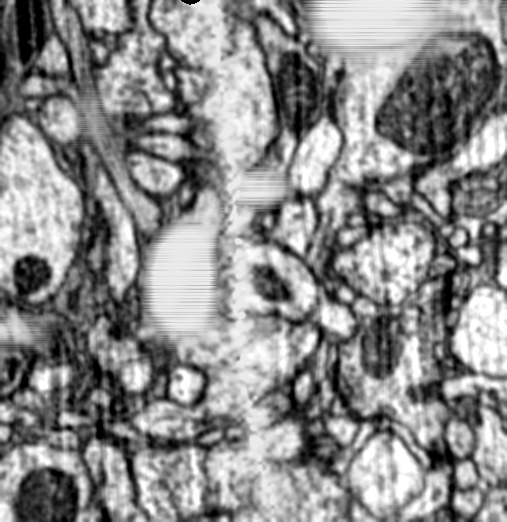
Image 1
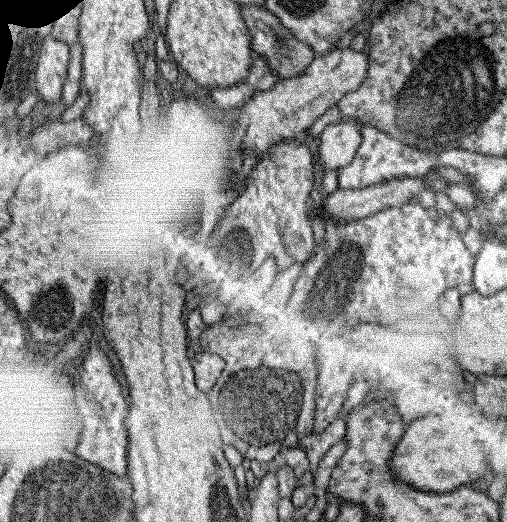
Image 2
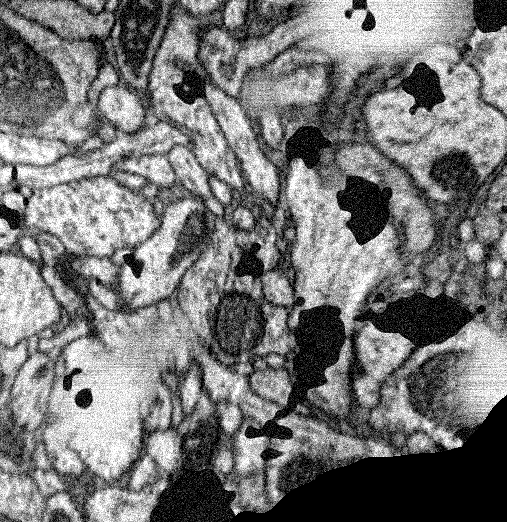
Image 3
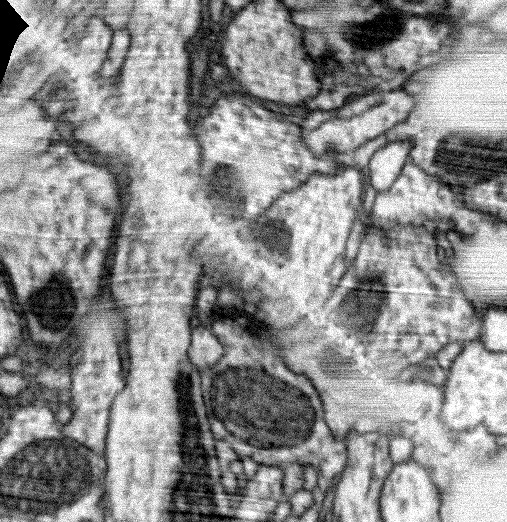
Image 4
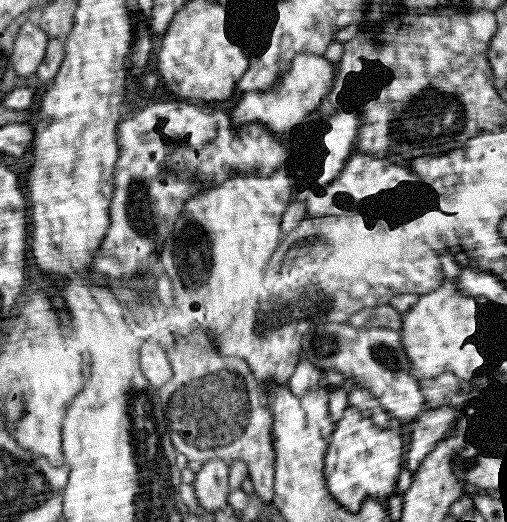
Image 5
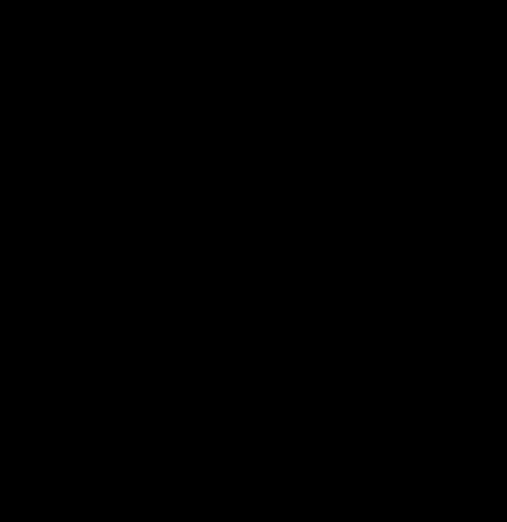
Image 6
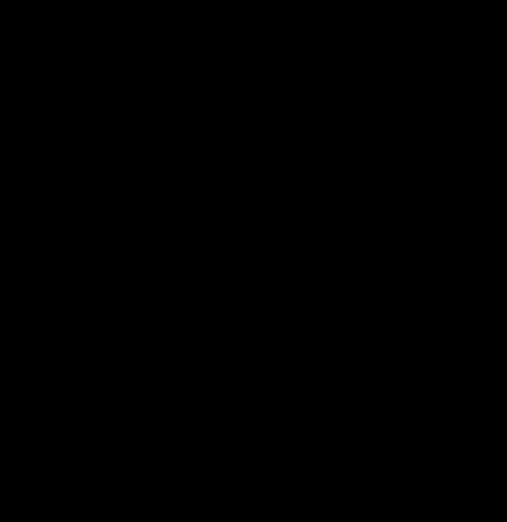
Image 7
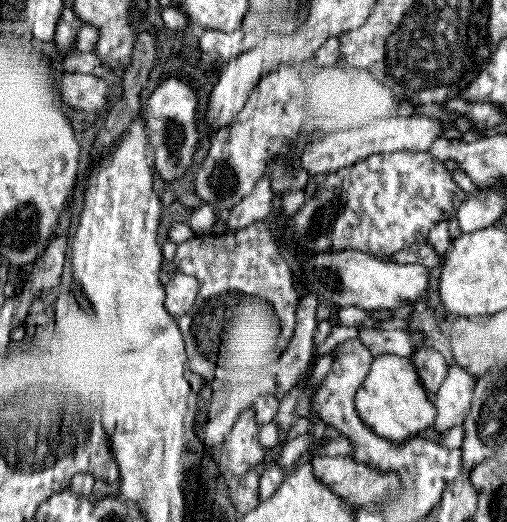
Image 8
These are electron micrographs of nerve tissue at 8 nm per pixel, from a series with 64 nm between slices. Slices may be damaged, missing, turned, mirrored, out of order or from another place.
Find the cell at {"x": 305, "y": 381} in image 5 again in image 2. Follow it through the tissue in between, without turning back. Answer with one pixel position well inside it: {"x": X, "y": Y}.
{"x": 358, "y": 393}

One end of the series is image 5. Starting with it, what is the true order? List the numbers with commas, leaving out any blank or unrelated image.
5, 4, 2, 8, 3, 1

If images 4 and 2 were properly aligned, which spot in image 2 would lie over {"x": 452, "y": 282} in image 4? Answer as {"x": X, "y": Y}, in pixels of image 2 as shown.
{"x": 443, "y": 229}

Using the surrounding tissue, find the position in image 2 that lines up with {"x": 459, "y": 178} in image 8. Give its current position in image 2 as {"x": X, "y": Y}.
{"x": 467, "y": 235}

